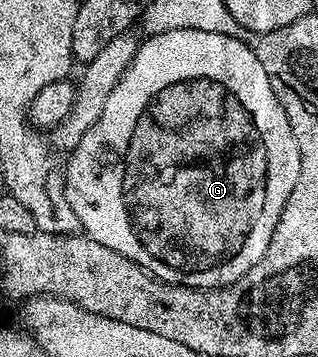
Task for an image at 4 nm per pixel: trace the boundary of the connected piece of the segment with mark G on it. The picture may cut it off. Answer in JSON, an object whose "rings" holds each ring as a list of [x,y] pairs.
{"rings":[[[172,30],[162,34],[150,34],[137,47],[134,58],[128,68],[123,72],[111,94],[107,96],[107,102],[103,107],[102,115],[95,124],[91,125],[86,135],[79,140],[77,146],[72,147],[69,163],[65,166],[65,178],[63,177],[63,198],[69,201],[69,210],[77,217],[77,222],[82,226],[88,238],[99,244],[107,244],[107,248],[115,248],[119,256],[127,256],[135,264],[139,264],[148,274],[161,282],[170,282],[176,286],[194,286],[196,290],[215,290],[219,286],[226,286],[235,280],[242,278],[251,267],[259,264],[263,252],[267,252],[267,244],[271,244],[271,232],[275,232],[275,224],[279,224],[279,216],[283,212],[283,204],[287,204],[287,196],[291,196],[291,188],[295,188],[295,180],[299,180],[299,148],[295,144],[295,136],[291,132],[291,124],[287,120],[287,112],[279,104],[275,92],[271,92],[271,80],[267,80],[267,72],[263,72],[263,64],[259,64],[259,56],[254,47],[243,44],[239,39],[231,36],[223,36],[219,32],[199,32],[198,30]]]}

